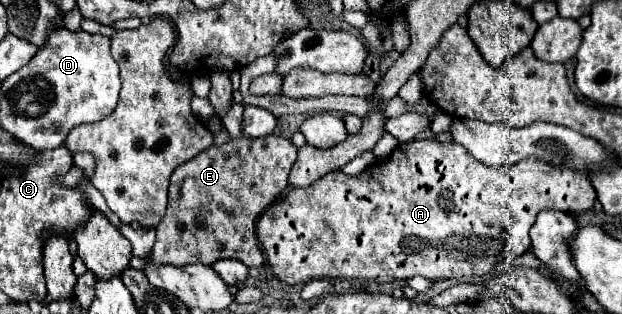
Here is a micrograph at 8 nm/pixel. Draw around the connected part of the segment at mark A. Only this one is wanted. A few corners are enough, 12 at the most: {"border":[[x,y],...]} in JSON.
{"border":[[410,140],[260,216],[286,284],[484,276],[584,172]]}

